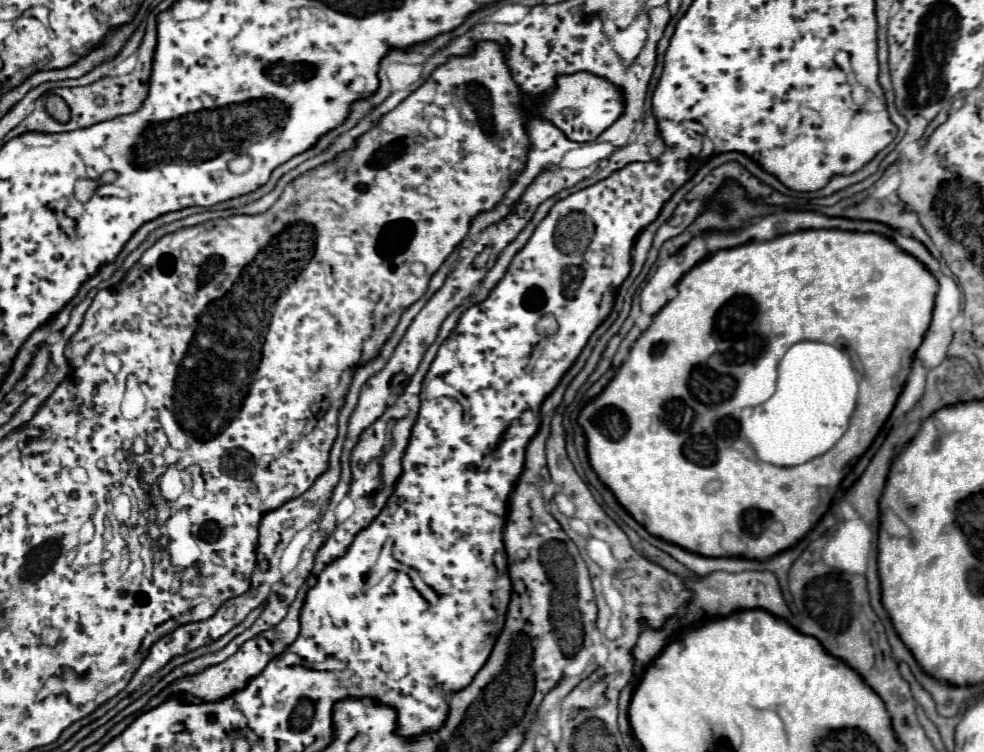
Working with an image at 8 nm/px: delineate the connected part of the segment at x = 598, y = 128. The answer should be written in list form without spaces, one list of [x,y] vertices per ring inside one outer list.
[[[574,72],[556,76],[556,86],[538,100],[538,118],[552,122],[568,140],[594,142],[624,112],[624,92],[602,76],[590,72]]]

